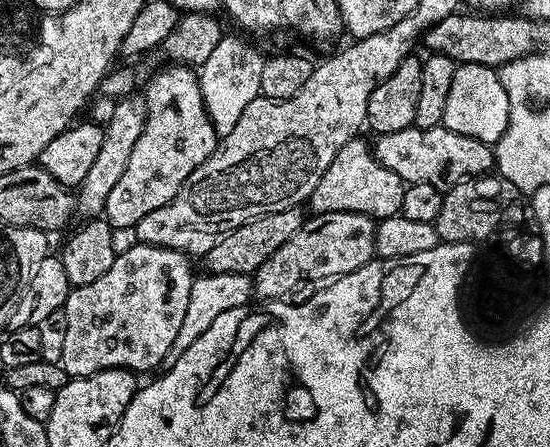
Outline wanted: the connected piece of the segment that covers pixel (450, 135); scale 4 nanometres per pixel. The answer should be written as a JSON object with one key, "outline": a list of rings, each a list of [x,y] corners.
{"outline":[[[442,124],[430,129],[410,127],[403,131],[378,133],[375,140],[371,145],[375,156],[387,171],[395,171],[395,175],[409,185],[431,183],[444,191],[469,177],[486,176],[495,165],[494,146],[471,139],[471,135],[459,135],[459,131],[446,129]]]}

